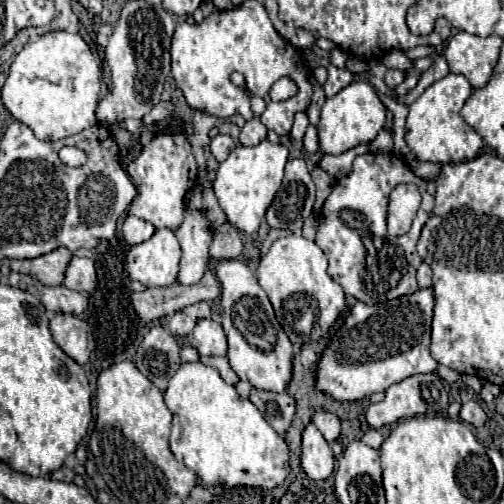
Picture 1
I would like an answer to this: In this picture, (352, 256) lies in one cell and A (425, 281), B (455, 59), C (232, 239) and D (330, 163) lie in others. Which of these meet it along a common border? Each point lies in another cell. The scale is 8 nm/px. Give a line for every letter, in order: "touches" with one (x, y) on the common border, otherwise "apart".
A: touches (416, 275)
B: apart
C: apart
D: touches (351, 166)

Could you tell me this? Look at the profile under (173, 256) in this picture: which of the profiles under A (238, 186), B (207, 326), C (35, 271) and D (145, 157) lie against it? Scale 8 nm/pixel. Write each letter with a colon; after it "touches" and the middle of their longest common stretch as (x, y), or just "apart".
A: apart
B: apart
C: apart
D: touches (166, 227)

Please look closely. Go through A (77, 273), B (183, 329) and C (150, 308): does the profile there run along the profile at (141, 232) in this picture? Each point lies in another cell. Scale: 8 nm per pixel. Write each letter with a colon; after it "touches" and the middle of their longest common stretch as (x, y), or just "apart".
A: apart
B: apart
C: apart

